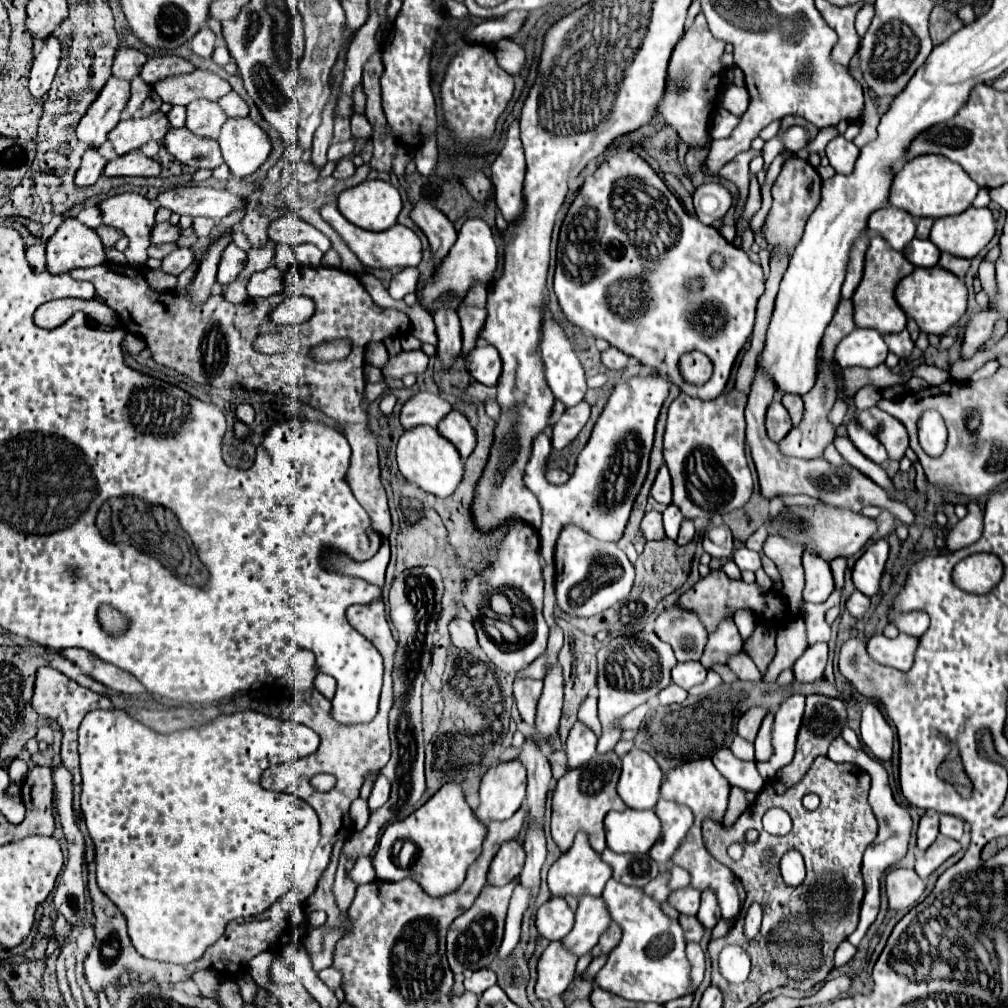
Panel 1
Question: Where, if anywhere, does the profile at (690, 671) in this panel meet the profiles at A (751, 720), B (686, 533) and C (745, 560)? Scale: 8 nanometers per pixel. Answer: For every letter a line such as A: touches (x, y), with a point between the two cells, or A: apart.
A: apart
B: apart
C: apart

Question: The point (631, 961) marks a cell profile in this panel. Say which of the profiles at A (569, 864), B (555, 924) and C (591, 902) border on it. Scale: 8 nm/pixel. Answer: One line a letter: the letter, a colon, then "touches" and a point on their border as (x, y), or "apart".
A: touches (604, 887)
B: apart
C: touches (607, 908)

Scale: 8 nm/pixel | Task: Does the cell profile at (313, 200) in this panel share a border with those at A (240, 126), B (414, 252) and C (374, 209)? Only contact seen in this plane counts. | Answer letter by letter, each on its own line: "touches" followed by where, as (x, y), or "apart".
A: apart
B: touches (322, 216)
C: touches (348, 188)

